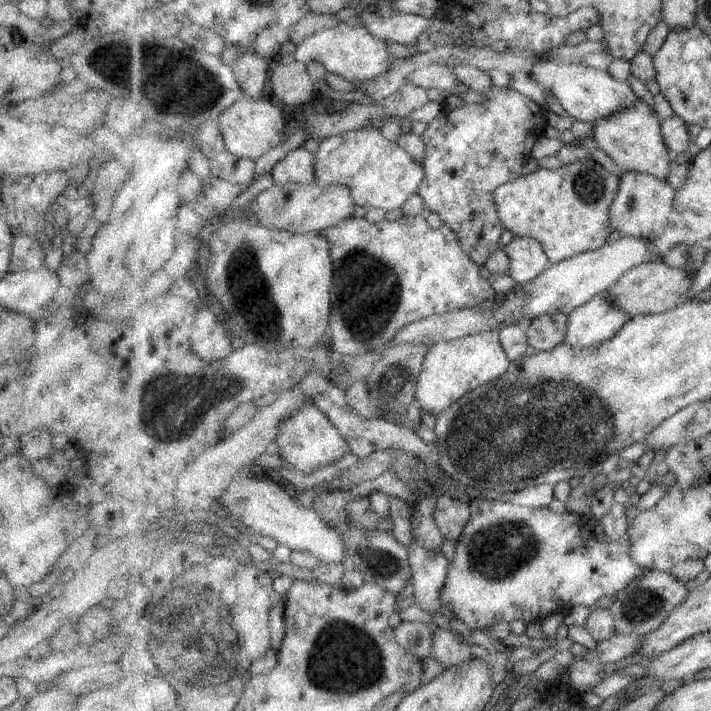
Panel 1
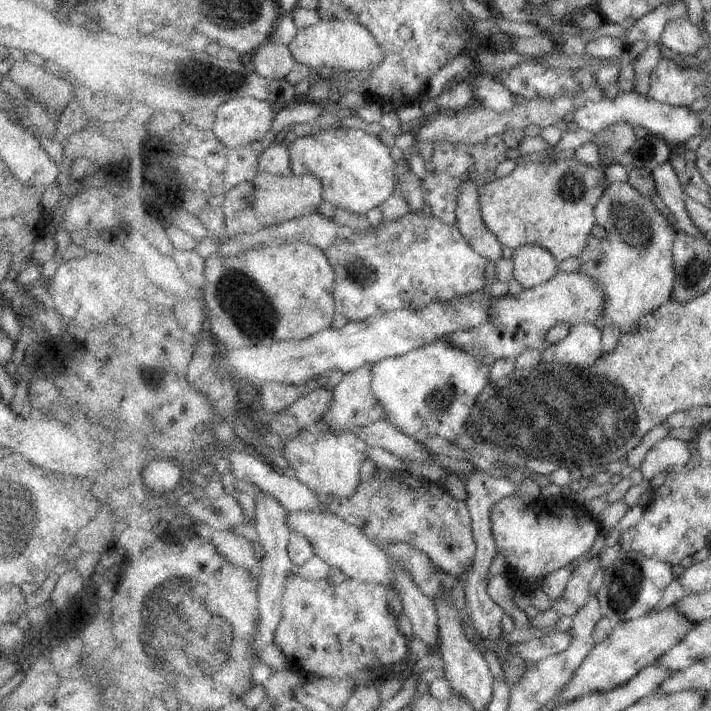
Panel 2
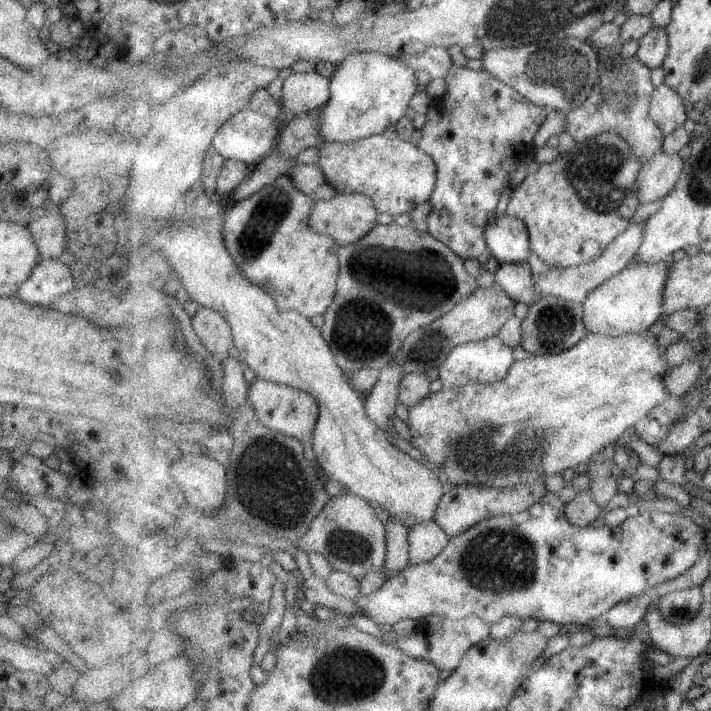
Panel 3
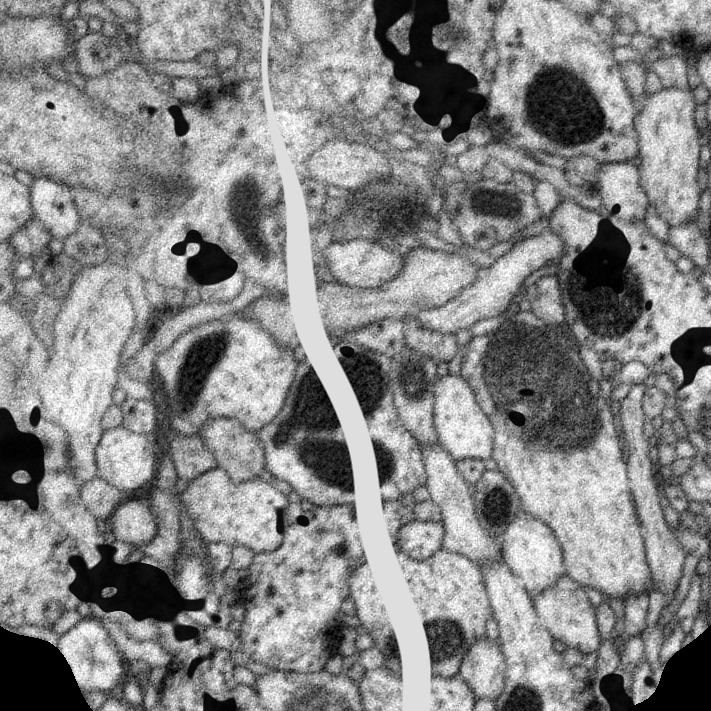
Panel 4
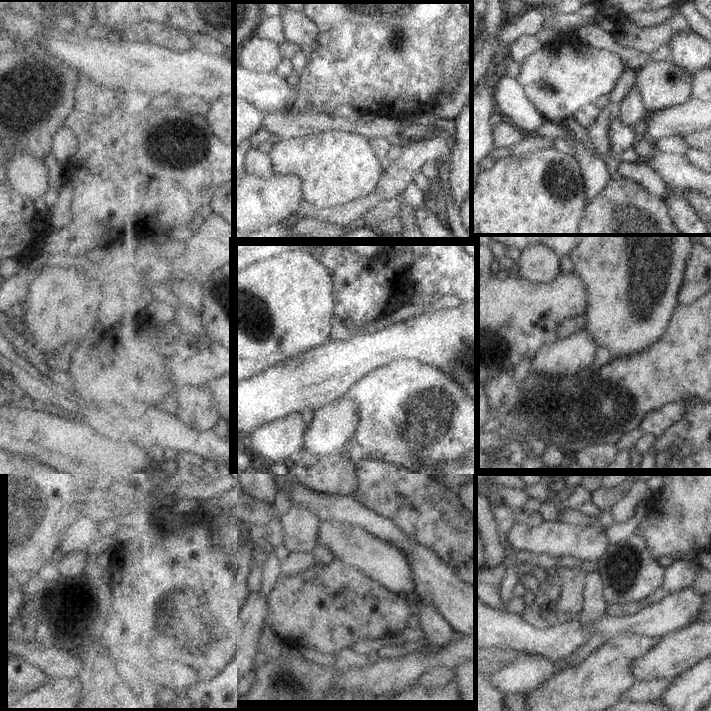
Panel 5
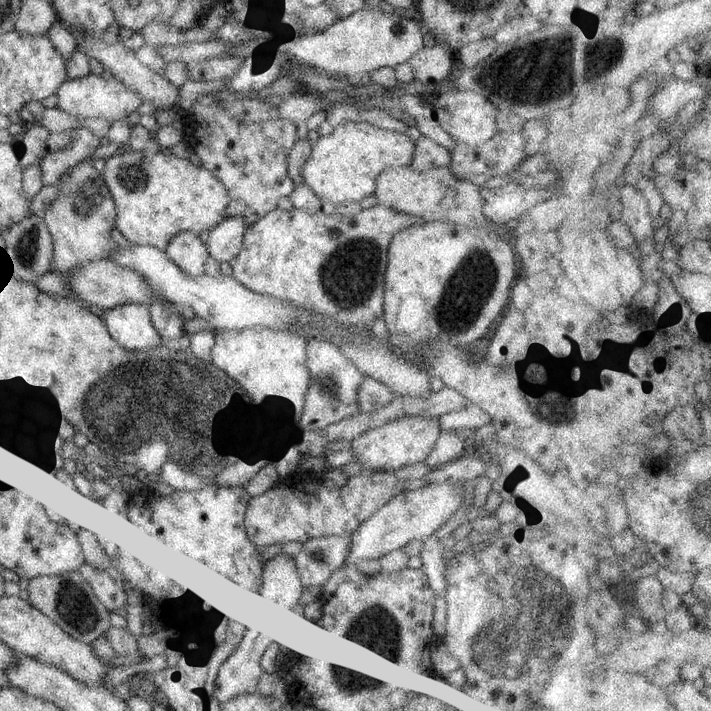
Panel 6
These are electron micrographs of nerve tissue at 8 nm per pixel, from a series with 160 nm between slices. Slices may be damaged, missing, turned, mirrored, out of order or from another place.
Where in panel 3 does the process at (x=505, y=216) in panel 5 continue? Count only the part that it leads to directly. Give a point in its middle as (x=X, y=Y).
(x=576, y=207)

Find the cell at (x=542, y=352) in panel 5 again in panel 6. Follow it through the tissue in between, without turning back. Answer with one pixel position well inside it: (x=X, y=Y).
(x=130, y=326)

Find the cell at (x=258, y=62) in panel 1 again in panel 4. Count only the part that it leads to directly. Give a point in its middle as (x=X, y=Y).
(x=102, y=499)

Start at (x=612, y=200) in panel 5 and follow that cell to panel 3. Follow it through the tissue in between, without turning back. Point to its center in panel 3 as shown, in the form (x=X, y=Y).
(x=659, y=178)

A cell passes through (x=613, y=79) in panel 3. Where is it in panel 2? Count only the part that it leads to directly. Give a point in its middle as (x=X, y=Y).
(x=672, y=194)

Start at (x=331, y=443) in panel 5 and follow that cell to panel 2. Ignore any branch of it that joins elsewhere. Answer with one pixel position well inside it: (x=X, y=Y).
(x=354, y=404)

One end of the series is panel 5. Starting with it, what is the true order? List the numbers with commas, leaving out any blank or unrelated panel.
5, 2, 6, 1, 4, 3

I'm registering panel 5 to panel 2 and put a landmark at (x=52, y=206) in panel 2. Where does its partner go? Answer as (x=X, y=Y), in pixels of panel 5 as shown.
(x=45, y=207)

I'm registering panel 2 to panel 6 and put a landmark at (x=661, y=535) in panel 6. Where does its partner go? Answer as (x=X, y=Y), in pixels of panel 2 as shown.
(x=55, y=547)

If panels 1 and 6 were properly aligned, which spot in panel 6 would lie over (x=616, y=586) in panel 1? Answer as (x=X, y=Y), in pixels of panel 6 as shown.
(x=89, y=595)

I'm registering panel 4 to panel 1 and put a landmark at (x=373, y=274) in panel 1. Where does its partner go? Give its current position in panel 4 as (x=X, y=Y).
(x=306, y=431)

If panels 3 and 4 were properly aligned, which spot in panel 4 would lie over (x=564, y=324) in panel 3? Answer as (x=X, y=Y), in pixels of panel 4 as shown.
(x=504, y=512)

